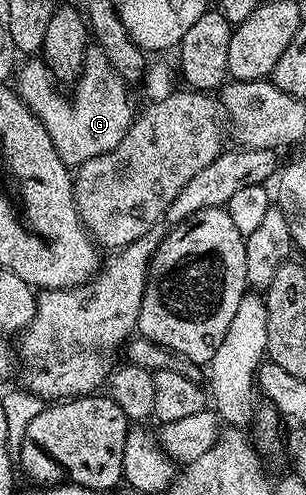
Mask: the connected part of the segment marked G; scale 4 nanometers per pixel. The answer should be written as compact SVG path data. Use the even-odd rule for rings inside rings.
M94 43L87 48L86 60L82 63L82 72L73 86L74 98L69 101L58 94L59 86L50 76L50 69L41 59L30 59L22 70L19 68L16 92L22 101L40 119L48 131L60 159L67 167L77 167L96 155L112 151L124 140L130 125L134 122L136 108L130 102L127 82L112 67L108 55Z

